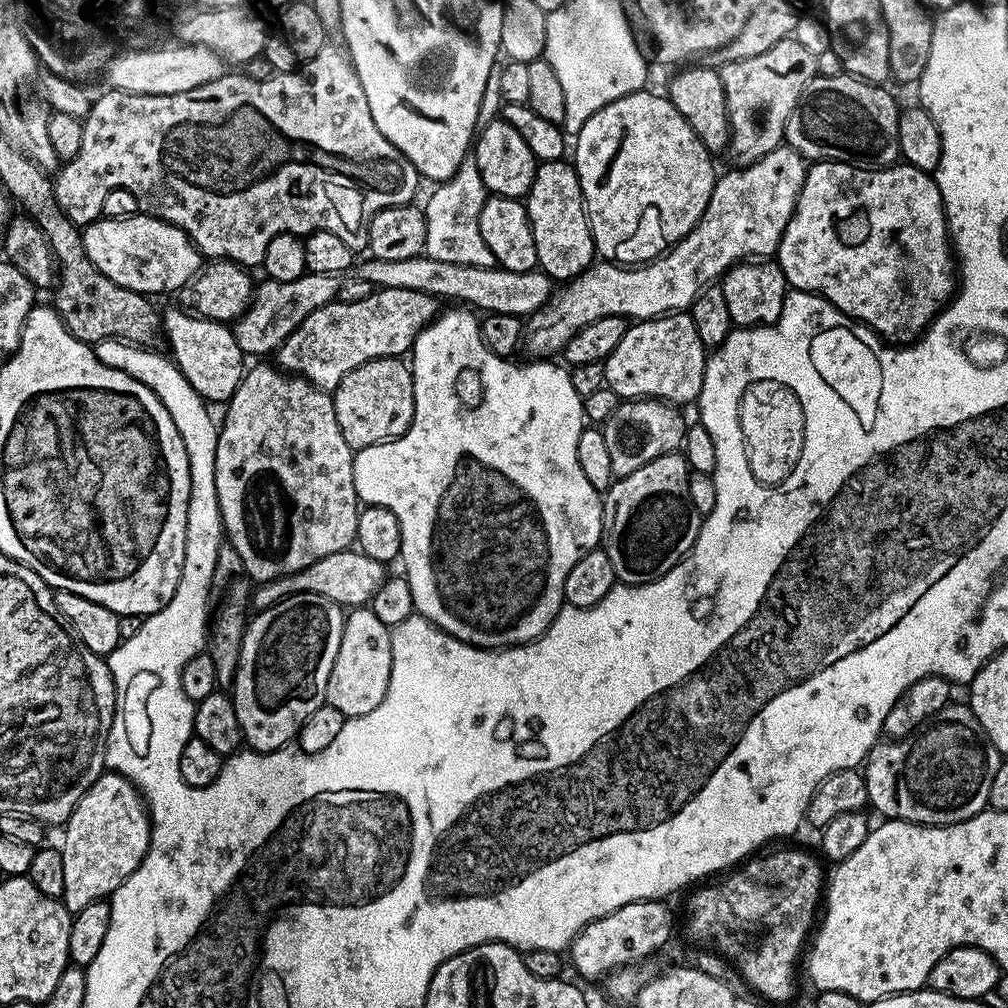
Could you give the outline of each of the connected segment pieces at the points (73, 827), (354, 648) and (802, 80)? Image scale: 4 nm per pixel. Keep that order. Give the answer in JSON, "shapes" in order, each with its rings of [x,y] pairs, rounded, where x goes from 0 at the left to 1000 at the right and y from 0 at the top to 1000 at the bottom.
{"shapes":[[[[104,764],[81,788],[63,818],[62,896],[68,905],[80,905],[89,895],[110,890],[118,877],[147,846],[151,819],[147,803],[135,781],[116,766]]],[[[350,602],[341,613],[339,637],[335,641],[335,653],[331,653],[331,665],[327,665],[321,693],[331,700],[331,704],[339,704],[343,712],[367,708],[383,688],[388,664],[389,629],[386,620],[375,617],[368,602]]],[[[783,38],[772,42],[772,46],[764,46],[757,54],[752,54],[748,58],[736,58],[723,63],[714,63],[712,70],[716,77],[716,85],[720,89],[720,109],[722,110],[722,120],[724,121],[724,137],[720,155],[731,167],[739,167],[764,153],[764,149],[775,146],[779,142],[778,130],[784,121],[784,113],[788,113],[790,103],[794,100],[794,94],[798,92],[798,87],[809,75],[810,56],[804,54],[789,38]]]]}

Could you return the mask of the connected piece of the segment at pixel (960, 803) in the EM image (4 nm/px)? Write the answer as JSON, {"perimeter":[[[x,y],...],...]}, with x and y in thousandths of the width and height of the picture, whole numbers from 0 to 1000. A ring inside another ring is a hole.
{"perimeter":[[[942,696],[934,706],[929,707],[927,713],[920,721],[904,730],[881,732],[876,735],[878,738],[873,738],[873,736],[866,737],[864,744],[859,748],[859,753],[856,755],[855,765],[859,776],[859,784],[861,785],[862,799],[866,803],[869,801],[874,806],[874,811],[883,813],[898,813],[908,817],[949,817],[955,813],[966,812],[970,807],[977,805],[981,801],[982,779],[986,777],[986,768],[990,768],[990,760],[994,751],[986,740],[986,736],[978,728],[978,724],[970,716],[968,709],[965,708],[963,701],[959,697],[948,697]]]}

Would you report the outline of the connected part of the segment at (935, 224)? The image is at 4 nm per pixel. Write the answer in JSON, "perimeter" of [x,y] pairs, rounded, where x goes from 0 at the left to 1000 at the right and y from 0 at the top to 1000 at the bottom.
{"perimeter":[[[812,159],[803,166],[796,188],[792,192],[790,210],[784,216],[774,237],[772,261],[776,272],[787,287],[796,290],[809,290],[817,295],[831,308],[838,310],[845,317],[851,317],[865,326],[870,333],[889,343],[906,340],[933,313],[935,307],[944,297],[950,286],[950,266],[946,261],[946,246],[942,241],[940,215],[937,212],[937,197],[928,178],[922,172],[911,169],[905,163],[890,161],[884,165],[850,165],[837,163],[833,159]]]}

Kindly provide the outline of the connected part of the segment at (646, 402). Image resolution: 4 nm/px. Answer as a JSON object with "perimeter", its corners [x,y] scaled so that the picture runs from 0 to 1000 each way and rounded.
{"perimeter":[[[636,395],[616,399],[613,407],[609,407],[609,411],[605,411],[605,415],[597,421],[608,473],[629,470],[629,466],[641,462],[641,458],[649,458],[649,454],[657,450],[672,447],[679,439],[681,428],[679,413],[675,409],[678,408],[662,397]]]}

